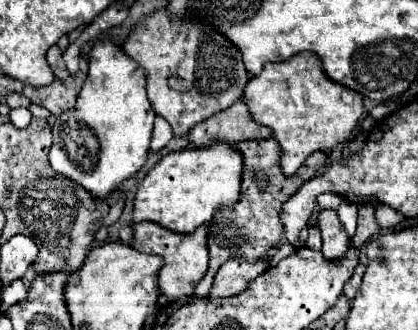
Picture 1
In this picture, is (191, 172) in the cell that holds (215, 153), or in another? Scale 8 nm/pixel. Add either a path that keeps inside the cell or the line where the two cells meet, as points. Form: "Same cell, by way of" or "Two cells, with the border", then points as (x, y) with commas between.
Same cell, by way of (195, 177)

